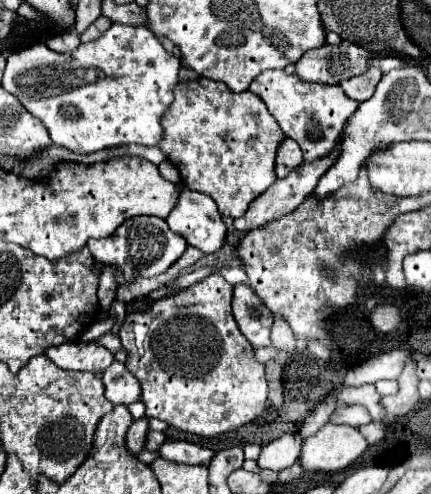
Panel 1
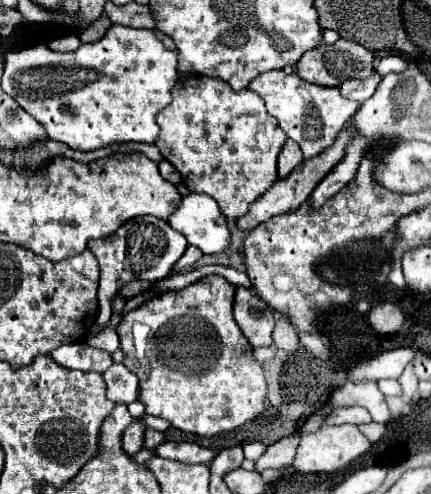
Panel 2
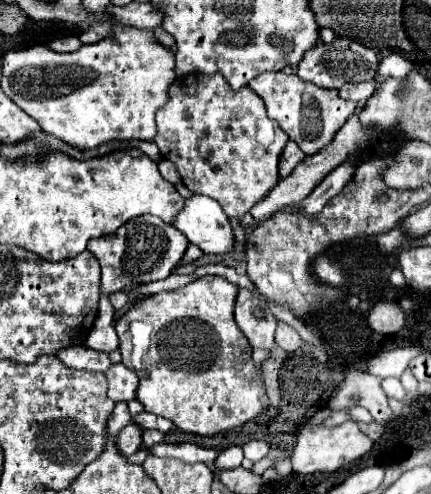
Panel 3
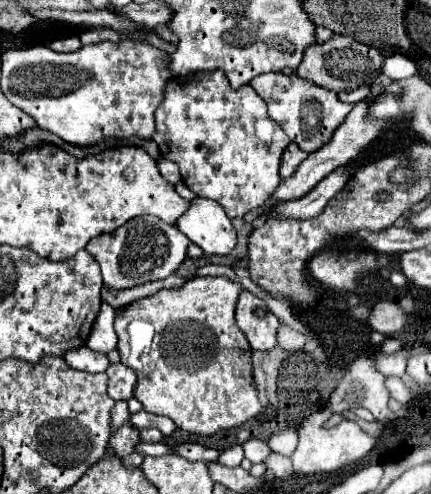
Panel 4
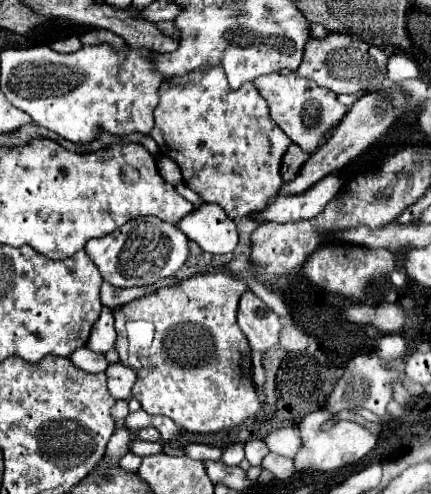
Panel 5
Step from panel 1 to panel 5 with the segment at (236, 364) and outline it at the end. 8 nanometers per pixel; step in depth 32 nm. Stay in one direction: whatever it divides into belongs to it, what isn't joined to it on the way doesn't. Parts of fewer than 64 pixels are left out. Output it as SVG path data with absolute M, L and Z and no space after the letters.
M194 274L192 278L188 280L182 280L180 284L176 286L168 286L168 288L160 288L156 290L156 294L148 294L144 298L138 298L126 306L120 306L114 310L114 318L116 318L116 334L118 334L118 340L116 340L116 350L120 354L120 362L124 366L130 366L128 362L128 356L130 356L130 344L128 344L128 334L126 334L126 324L130 320L148 320L154 324L156 328L156 334L154 334L154 342L150 346L150 350L140 350L138 354L138 362L140 366L136 368L136 374L138 374L138 380L132 388L132 396L142 404L142 408L148 412L148 414L162 414L162 416L168 416L172 418L182 430L188 430L188 432L198 432L198 434L214 434L214 432L220 432L224 428L234 428L238 424L242 424L246 418L252 418L256 416L256 412L260 410L260 400L258 400L258 394L256 394L256 388L254 388L254 382L252 382L252 364L250 364L250 346L248 346L248 340L246 336L242 334L242 330L238 328L236 324L236 308L238 308L238 300L240 296L246 292L246 284L242 280L236 280L232 278L230 274Z

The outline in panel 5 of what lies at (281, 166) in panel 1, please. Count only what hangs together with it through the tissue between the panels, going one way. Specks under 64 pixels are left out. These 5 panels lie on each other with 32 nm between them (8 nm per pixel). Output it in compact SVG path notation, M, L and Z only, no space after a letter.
M290 144L288 152L282 158L282 178L284 178L284 182L292 180L298 174L300 166L308 160L308 156L310 156L308 152L302 152L296 144Z

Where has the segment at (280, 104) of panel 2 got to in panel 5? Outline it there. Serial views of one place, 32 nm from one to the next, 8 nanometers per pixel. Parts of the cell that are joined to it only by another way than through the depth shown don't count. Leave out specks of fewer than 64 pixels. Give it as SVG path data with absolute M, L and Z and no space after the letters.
M290 72L288 76L284 74L260 76L252 84L260 92L260 96L264 96L264 100L268 102L272 120L288 134L292 142L296 142L308 154L312 154L314 150L320 148L320 144L326 142L330 132L348 112L348 106L340 104L332 90L316 86L316 82L308 78L300 78L296 72Z

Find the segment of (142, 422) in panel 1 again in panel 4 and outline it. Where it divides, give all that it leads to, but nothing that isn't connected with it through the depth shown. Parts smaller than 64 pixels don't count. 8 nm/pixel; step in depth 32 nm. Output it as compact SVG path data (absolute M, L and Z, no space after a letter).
M126 424L122 426L112 438L110 438L110 448L118 458L124 458L128 454L132 454L136 450L136 446L140 444L140 432L138 428Z

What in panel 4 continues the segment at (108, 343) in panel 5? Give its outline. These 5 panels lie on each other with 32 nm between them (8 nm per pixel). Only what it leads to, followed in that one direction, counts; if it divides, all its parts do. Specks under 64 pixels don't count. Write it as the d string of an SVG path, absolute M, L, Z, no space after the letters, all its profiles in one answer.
M102 302L100 314L86 340L88 348L92 348L96 352L104 352L104 354L108 354L110 350L116 350L118 336L114 332L114 316L116 316L116 310L108 302Z

